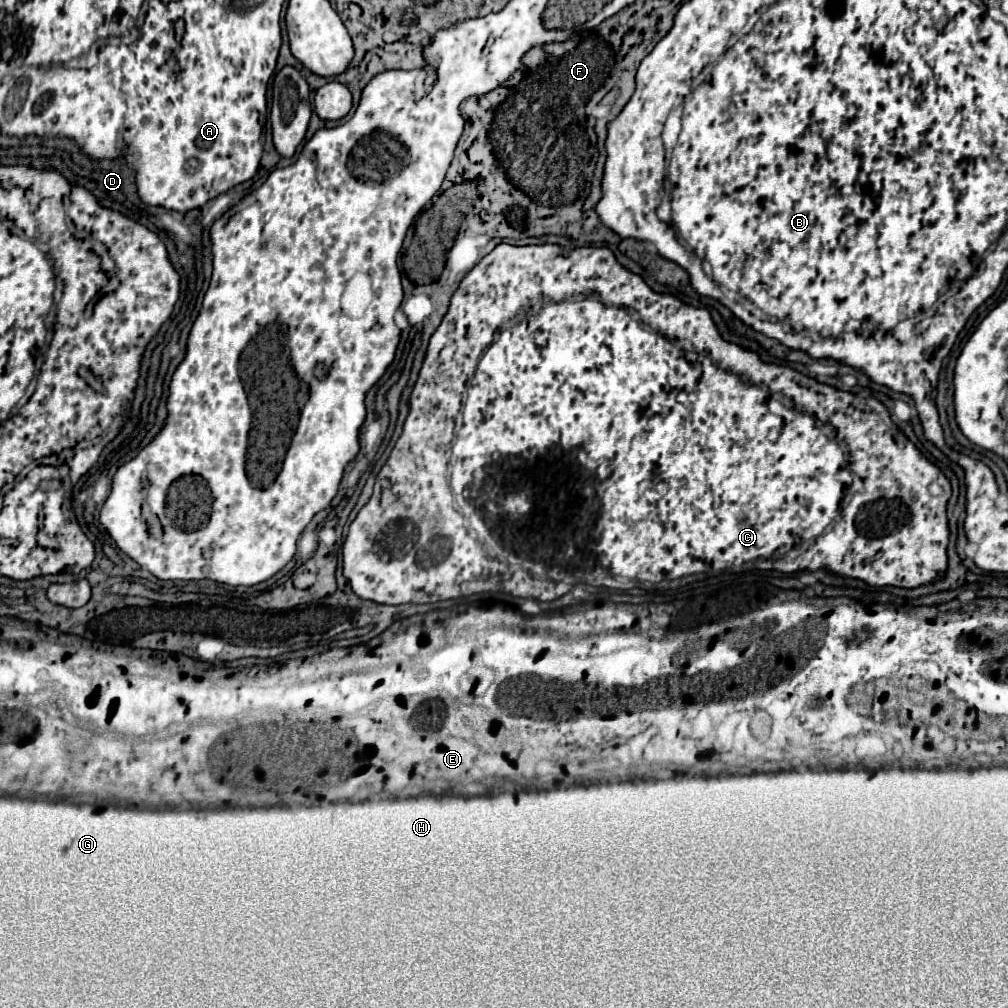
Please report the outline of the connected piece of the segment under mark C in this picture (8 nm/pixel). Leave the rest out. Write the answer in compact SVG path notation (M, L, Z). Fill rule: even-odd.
M502 243L462 279L458 291L452 295L448 313L444 315L440 327L434 331L430 339L428 353L420 369L420 377L410 395L410 413L406 417L404 431L400 439L396 441L386 465L376 477L374 495L364 505L364 509L360 509L356 521L350 523L348 537L342 547L344 577L350 581L352 591L360 599L370 599L374 603L386 603L386 605L436 603L442 599L468 597L472 593L482 593L482 591L506 591L514 597L554 601L562 597L564 593L568 593L570 579L572 579L572 585L582 581L586 585L628 591L638 587L639 583L658 583L662 579L678 579L678 577L702 573L708 569L720 571L720 569L728 569L732 565L742 565L746 561L756 561L756 559L764 559L770 569L776 569L782 573L796 573L798 569L816 571L824 567L824 569L830 569L832 573L854 577L874 587L894 585L894 587L912 589L924 583L932 583L934 579L940 579L946 573L946 565L948 565L946 501L950 499L950 493L952 493L950 481L944 477L944 473L938 467L934 467L906 439L906 435L896 427L896 423L892 423L888 409L880 401L876 401L874 397L862 399L860 395L852 395L846 391L838 391L830 385L822 385L810 377L800 375L798 371L790 367L778 367L772 363L764 363L760 361L756 353L724 341L716 325L712 323L710 313L706 313L704 309L684 305L672 295L654 293L640 277L636 277L634 273L626 271L620 263L616 263L616 257L612 255L610 249L578 247L578 249L566 251L560 245L514 247L514 245ZM530 307L538 307L538 311L534 315L528 315ZM628 309L636 311L640 321L650 325L652 331L642 329L628 315ZM522 313L526 315L524 323L514 325L514 327L498 327L498 319L512 319L512 317L520 317ZM466 379L468 379L468 401L464 407L464 423L456 431L456 439L454 439L454 425L456 425L456 415L460 411L460 399L462 399L460 393L466 385ZM814 419L820 419L836 429L836 439L844 441L850 449L848 461L844 459L840 445L828 439L826 435L822 435L822 431L814 425ZM448 449L450 449L450 459L446 459L446 465L448 461L452 465L450 479L442 463L442 457L446 457ZM852 475L858 475L862 479L862 489L842 509L840 505L852 483ZM932 483L942 487L942 495L938 497L930 495L928 487ZM512 489L516 489L516 493L522 489L530 489L536 511L522 519L508 517L508 523L504 523L506 513L496 507L500 507L500 503L504 501L504 495ZM468 525L478 533L480 541L468 535L468 529L466 529ZM378 543L384 543L384 555L374 551ZM386 549L410 549L410 551L404 557L398 557Z

